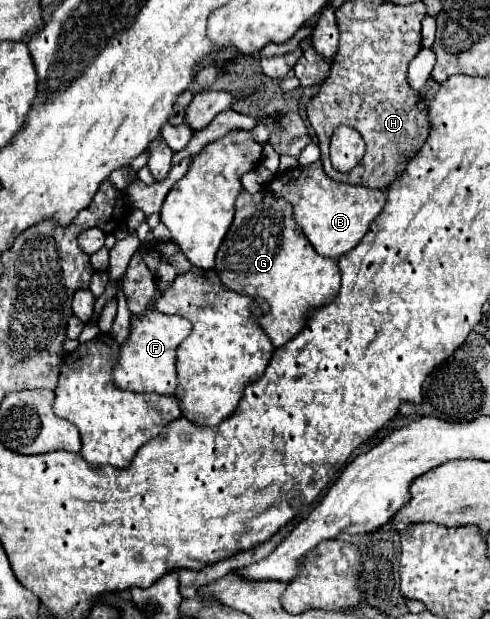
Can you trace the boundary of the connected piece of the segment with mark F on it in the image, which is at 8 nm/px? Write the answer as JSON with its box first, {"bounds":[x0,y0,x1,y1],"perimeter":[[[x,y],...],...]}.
{"bounds":[113,309,191,393],"perimeter":[[[149,309],[145,317],[131,317],[129,339],[121,345],[119,363],[113,369],[113,379],[119,389],[135,393],[177,393],[177,347],[191,335],[191,323],[181,315],[165,315],[161,311]]]}

